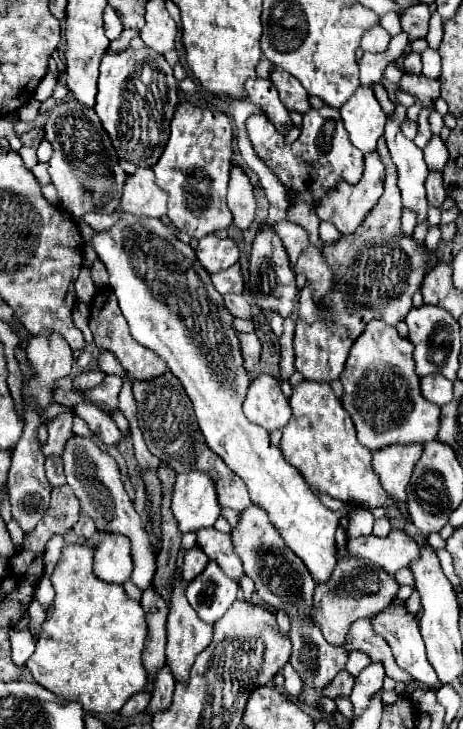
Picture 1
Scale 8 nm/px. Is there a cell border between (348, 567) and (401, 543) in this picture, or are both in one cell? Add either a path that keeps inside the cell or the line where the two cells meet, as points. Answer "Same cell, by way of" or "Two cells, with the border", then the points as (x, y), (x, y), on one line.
Two cells, with the border (345, 556), (368, 560), (385, 570), (385, 572), (394, 575)

